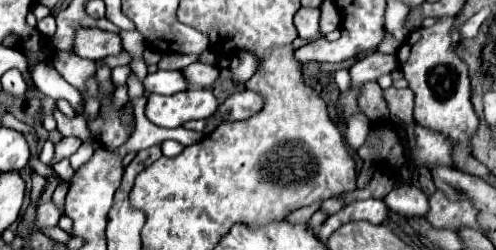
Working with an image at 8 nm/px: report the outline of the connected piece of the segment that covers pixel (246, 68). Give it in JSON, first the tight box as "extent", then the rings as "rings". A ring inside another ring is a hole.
{"extent":[229,52,257,84],"rings":[[[237,52],[233,56],[231,64],[229,64],[233,84],[247,82],[255,74],[255,66],[257,66],[257,58],[253,54],[249,54],[249,52]]]}

